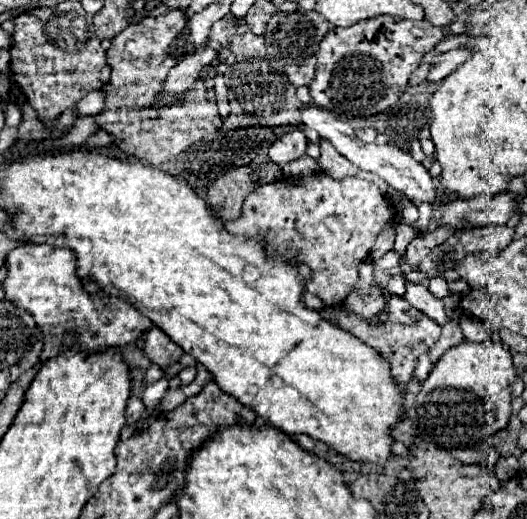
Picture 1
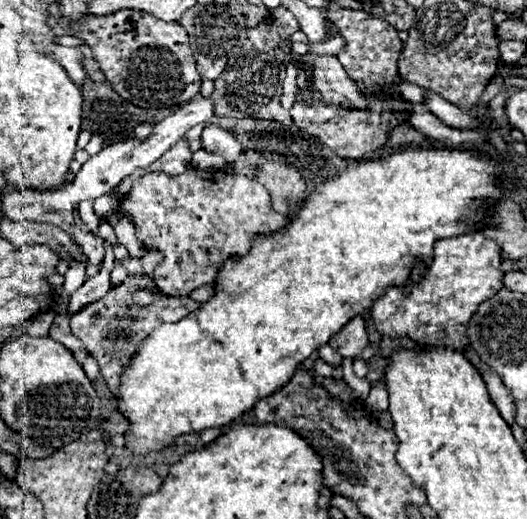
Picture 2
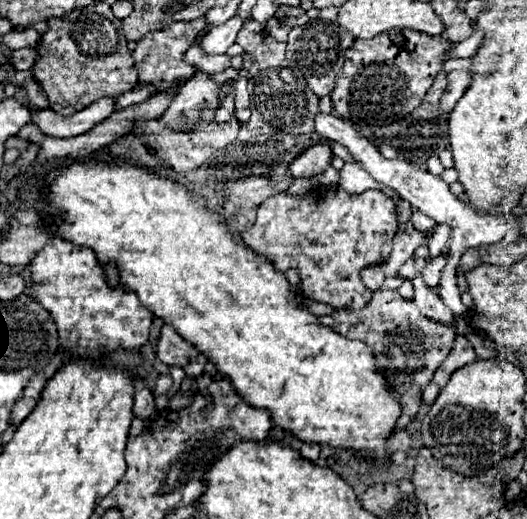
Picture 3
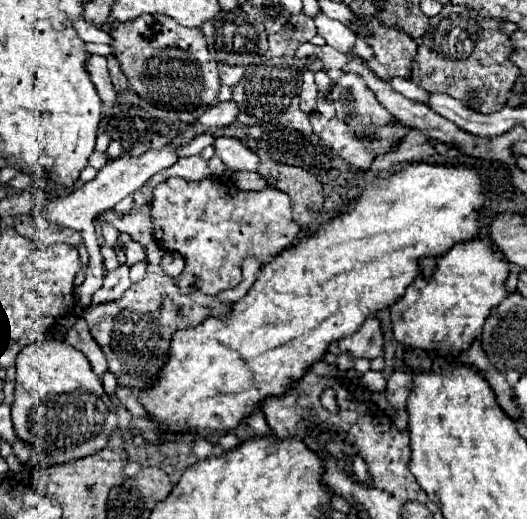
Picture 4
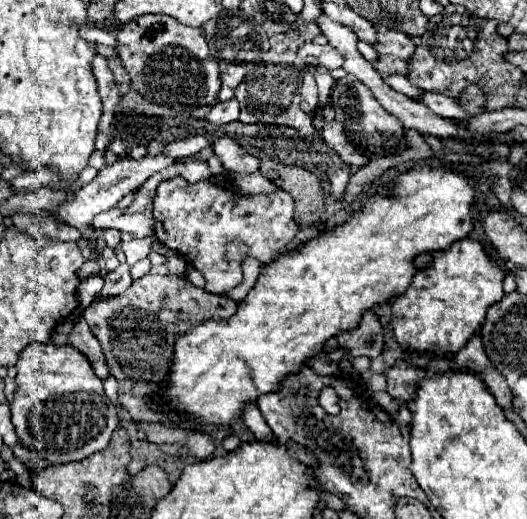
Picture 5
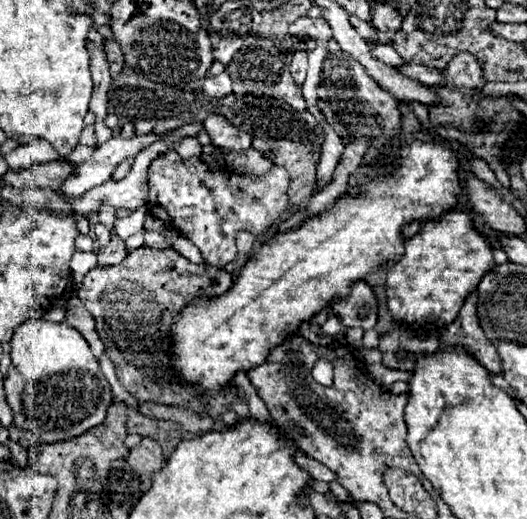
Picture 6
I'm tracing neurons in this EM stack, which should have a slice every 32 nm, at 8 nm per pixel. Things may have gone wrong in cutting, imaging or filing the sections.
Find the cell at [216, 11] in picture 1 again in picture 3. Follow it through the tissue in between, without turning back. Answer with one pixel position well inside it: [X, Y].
[215, 41]

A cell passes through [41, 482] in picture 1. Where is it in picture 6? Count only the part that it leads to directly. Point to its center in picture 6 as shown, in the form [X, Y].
[473, 445]

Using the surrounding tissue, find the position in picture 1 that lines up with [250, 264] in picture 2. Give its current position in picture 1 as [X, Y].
[261, 271]

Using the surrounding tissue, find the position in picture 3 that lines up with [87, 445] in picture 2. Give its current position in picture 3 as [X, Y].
[434, 465]

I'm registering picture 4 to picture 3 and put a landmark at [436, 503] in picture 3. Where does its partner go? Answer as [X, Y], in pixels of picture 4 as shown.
[97, 488]

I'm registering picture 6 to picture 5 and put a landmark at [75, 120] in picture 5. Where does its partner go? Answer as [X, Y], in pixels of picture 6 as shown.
[66, 96]

